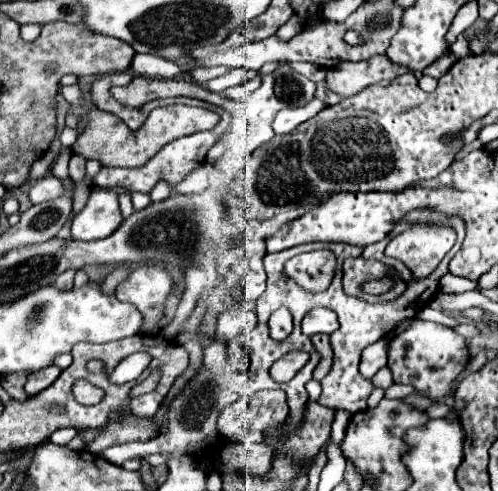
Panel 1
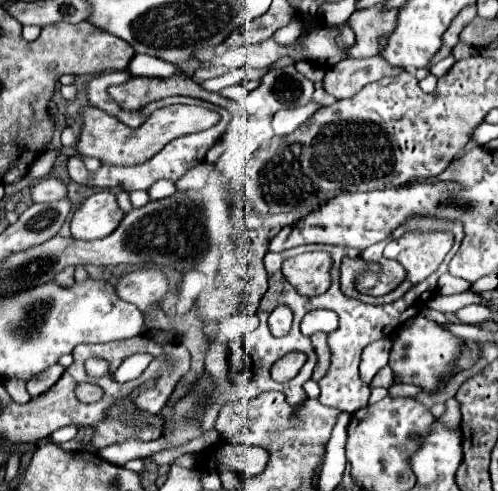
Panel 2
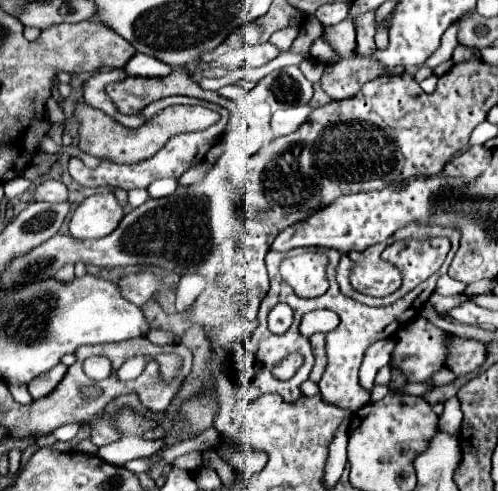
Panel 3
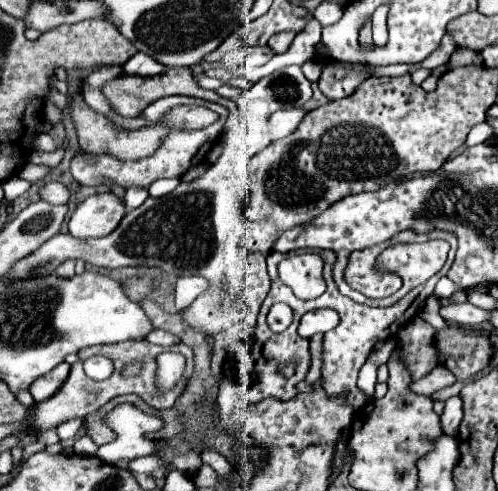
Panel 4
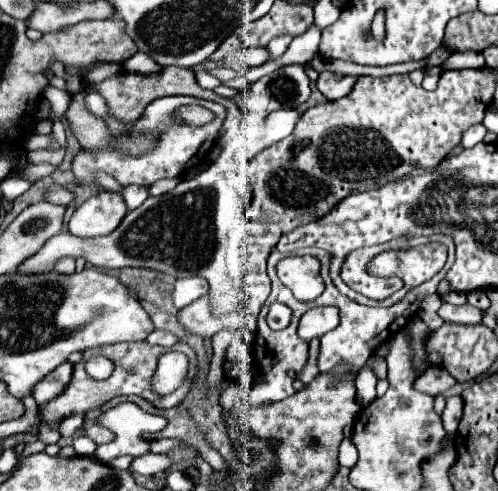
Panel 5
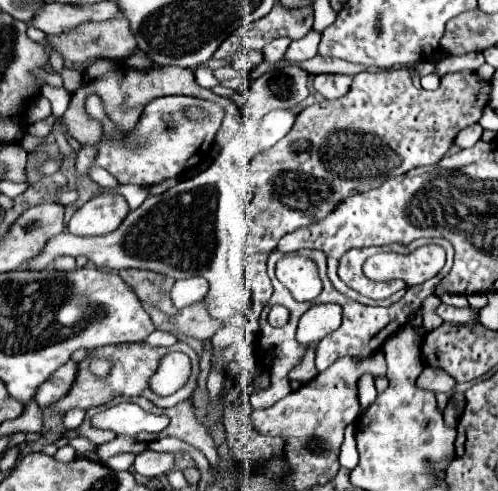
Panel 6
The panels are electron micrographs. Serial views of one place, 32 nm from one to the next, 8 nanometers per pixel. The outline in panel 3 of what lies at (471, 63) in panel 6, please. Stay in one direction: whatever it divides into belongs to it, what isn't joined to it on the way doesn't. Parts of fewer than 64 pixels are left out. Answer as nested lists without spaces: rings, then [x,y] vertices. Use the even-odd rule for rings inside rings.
[[[456,46],[454,48],[454,54],[452,54],[452,58],[454,58],[454,64],[458,64],[458,62],[464,62],[464,60],[468,60],[468,58],[476,58],[478,56],[478,52],[476,50],[472,50],[472,48],[468,48],[468,46]]]

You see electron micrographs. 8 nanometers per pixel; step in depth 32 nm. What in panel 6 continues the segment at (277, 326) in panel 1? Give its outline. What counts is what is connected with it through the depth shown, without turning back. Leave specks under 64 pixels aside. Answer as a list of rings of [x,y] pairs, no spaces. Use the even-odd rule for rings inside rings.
[[[272,306],[270,308],[270,314],[268,314],[268,322],[272,326],[284,326],[288,322],[288,310],[284,306]]]

